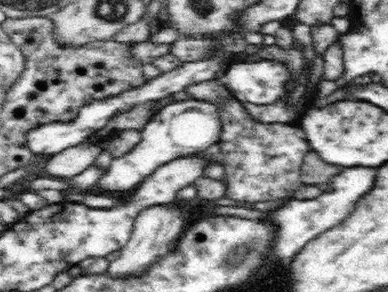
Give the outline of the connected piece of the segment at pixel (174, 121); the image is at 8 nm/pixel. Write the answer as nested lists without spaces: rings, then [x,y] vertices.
[[[192,99],[181,100],[166,105],[155,115],[153,119],[141,131],[141,143],[129,155],[125,155],[123,159],[115,159],[111,161],[109,169],[104,171],[92,185],[90,192],[95,193],[119,193],[119,195],[129,195],[135,193],[141,183],[143,183],[149,174],[153,173],[160,165],[177,159],[180,157],[194,156],[197,153],[207,151],[214,147],[222,139],[222,121],[216,105],[204,100]]]

